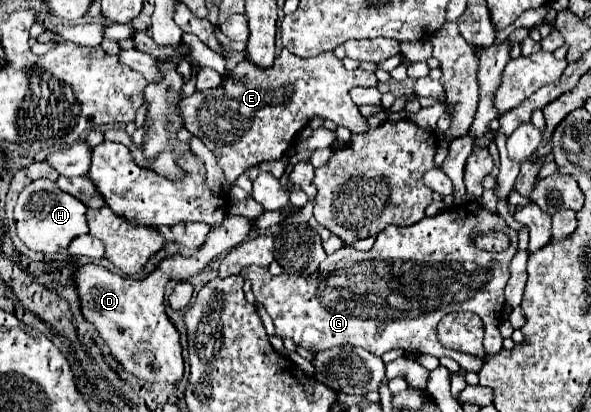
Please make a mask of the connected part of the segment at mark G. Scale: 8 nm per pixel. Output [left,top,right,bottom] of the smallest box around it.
[248,201,518,373]

